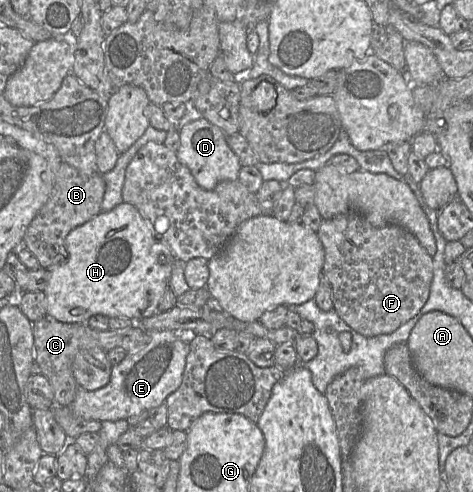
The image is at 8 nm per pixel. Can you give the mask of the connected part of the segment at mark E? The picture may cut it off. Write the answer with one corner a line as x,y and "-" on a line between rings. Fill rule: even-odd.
172,330
147,332
150,334
148,344
138,351
127,353
119,364
113,366
106,386
87,391
78,385
75,399
69,405
75,415
101,422
127,419
160,406
179,388
189,353
189,342
180,332

